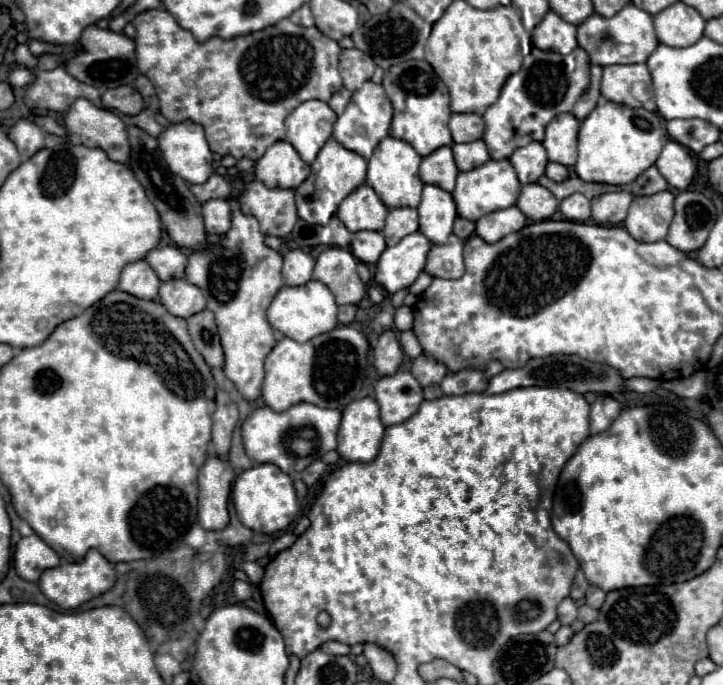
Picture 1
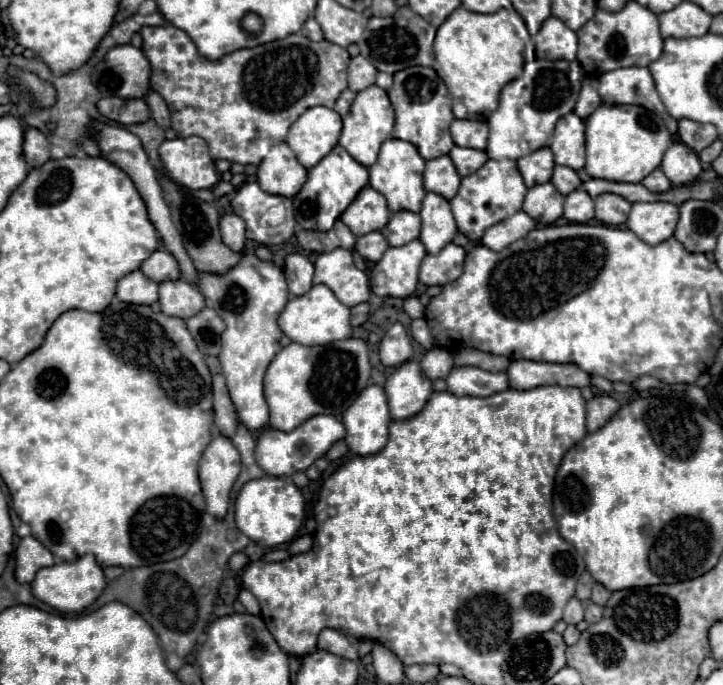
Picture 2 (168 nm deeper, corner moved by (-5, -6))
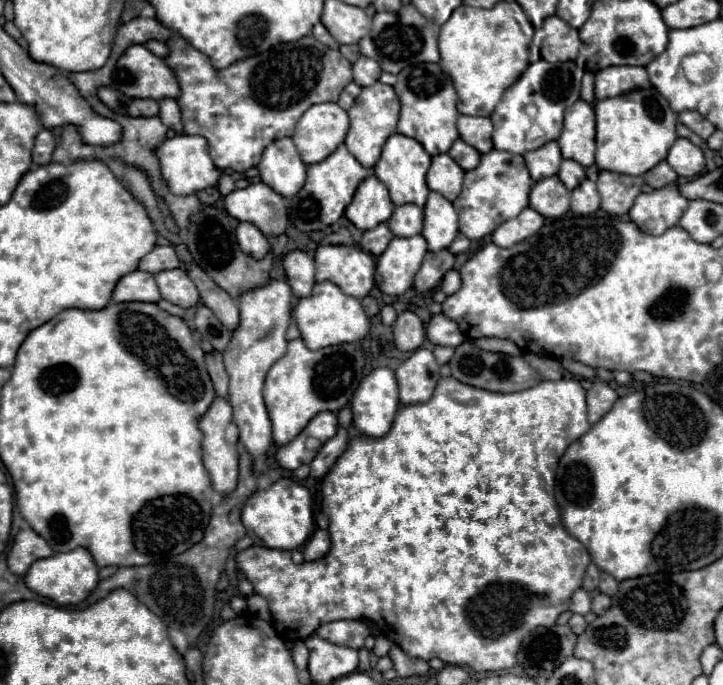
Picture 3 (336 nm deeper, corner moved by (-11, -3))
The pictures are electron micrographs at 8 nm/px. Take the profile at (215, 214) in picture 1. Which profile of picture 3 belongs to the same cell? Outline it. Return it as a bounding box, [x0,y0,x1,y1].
[235,223,269,259]

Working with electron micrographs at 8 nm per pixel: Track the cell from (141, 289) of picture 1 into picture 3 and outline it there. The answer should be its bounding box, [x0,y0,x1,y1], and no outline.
[113,271,161,303]

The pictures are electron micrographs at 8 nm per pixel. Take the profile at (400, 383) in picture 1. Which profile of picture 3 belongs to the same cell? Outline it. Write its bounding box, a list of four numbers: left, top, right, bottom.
[395,349,439,405]

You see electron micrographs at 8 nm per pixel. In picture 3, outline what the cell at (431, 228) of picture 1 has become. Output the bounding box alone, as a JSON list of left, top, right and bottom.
[423,191,459,251]

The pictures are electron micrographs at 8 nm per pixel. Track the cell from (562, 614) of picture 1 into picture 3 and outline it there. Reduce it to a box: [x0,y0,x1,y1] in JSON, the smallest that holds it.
[569,589,591,615]

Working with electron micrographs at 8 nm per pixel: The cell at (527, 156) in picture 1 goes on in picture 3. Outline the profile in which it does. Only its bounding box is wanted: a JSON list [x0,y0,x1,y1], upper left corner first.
[523,141,563,181]

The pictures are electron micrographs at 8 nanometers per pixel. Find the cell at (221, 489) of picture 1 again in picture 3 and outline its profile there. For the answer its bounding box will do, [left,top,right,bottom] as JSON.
[199,397,239,495]

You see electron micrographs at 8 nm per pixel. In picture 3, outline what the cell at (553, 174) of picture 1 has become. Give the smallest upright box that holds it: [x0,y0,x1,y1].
[559,161,585,191]

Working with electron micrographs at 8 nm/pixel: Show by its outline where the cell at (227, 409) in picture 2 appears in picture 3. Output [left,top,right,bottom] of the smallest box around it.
[205,351,229,397]

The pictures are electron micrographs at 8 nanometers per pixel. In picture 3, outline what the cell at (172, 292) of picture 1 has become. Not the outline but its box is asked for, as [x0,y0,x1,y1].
[155,269,199,309]

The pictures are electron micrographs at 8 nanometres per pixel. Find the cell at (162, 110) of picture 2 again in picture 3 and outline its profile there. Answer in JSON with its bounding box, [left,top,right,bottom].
[159,99,183,133]

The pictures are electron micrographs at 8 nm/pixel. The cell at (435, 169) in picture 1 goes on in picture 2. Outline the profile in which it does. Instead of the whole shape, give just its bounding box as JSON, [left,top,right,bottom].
[423,156,461,200]

